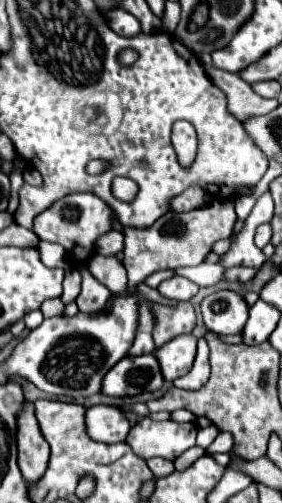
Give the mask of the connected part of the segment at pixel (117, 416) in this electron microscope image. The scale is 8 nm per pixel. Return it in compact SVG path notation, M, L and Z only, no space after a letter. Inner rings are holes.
M92 405L84 415L86 433L90 439L100 443L120 443L130 431L130 423L124 411L112 405Z

